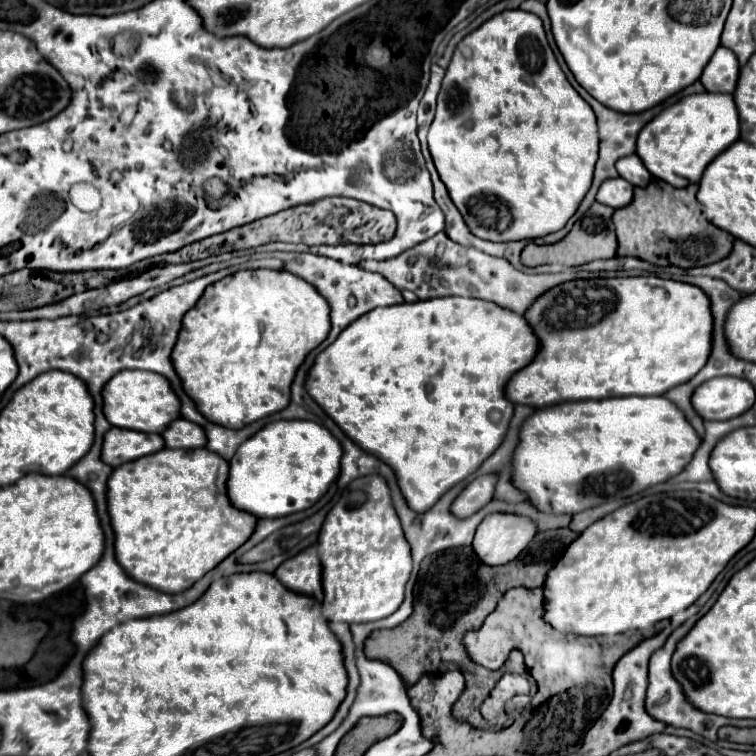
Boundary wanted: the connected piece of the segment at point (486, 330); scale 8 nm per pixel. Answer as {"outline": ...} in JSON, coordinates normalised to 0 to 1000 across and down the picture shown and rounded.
{"outline":[[[579,393],[579,396],[566,396],[566,398],[550,398],[550,401],[532,401],[521,406],[500,406],[492,409],[489,414],[474,419],[468,427],[463,427],[447,448],[434,456],[421,472],[415,475],[415,483],[407,491],[405,499],[405,517],[407,522],[431,544],[431,549],[471,586],[476,589],[484,599],[500,604],[503,610],[511,610],[526,631],[526,644],[532,647],[534,660],[540,663],[542,673],[550,679],[566,676],[593,647],[598,647],[603,639],[624,628],[643,604],[648,604],[656,591],[664,586],[664,578],[672,567],[675,552],[680,546],[680,536],[667,525],[667,512],[672,501],[690,485],[696,485],[706,467],[712,462],[712,451],[701,435],[701,430],[693,425],[690,417],[675,414],[667,406],[659,406],[648,398],[638,396],[614,396],[614,393]]]}

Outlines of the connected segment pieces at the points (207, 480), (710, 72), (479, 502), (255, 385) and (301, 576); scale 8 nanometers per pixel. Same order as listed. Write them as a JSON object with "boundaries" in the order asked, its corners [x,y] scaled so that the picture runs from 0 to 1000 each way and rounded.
{"boundaries":[[[[214,594],[204,602],[159,615],[146,628],[143,673],[151,700],[153,742],[167,753],[177,769],[198,774],[214,784],[238,784],[257,774],[270,758],[283,753],[310,726],[315,726],[336,702],[339,687],[307,671],[299,655],[302,610],[275,594]]],[[[952,60],[942,73],[942,78],[937,81],[937,86],[931,89],[926,107],[939,123],[968,123],[974,115],[976,94],[979,86],[974,73]]],[[[638,628],[638,631],[630,631],[601,663],[598,668],[598,679],[601,684],[611,687],[611,684],[622,684],[627,681],[630,676],[635,676],[648,660],[651,660],[651,652],[653,652],[653,639],[656,639],[656,631],[653,628]]],[[[339,356],[339,358],[315,358],[310,364],[302,364],[296,369],[291,369],[288,374],[280,374],[272,380],[272,385],[267,388],[267,393],[262,396],[262,401],[243,417],[241,422],[241,433],[235,438],[235,451],[228,462],[228,483],[241,504],[241,512],[246,515],[246,520],[254,522],[259,541],[275,554],[283,557],[286,562],[299,562],[302,567],[317,567],[323,562],[331,562],[347,552],[354,552],[365,544],[373,544],[381,533],[384,533],[384,507],[392,496],[392,488],[397,485],[397,480],[402,478],[402,472],[418,462],[437,440],[437,409],[434,401],[429,398],[429,393],[421,390],[421,385],[405,374],[397,366],[389,366],[381,358],[360,358],[360,356]]],[[[413,721],[394,731],[386,739],[378,739],[362,761],[368,769],[397,787],[415,790],[418,795],[426,795],[426,771],[423,771],[423,739],[421,739],[421,724]]]]}

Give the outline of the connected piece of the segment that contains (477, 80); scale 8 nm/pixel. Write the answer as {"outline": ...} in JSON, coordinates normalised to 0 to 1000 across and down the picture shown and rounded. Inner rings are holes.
{"outline":[[[669,12],[659,20],[653,20],[651,25],[646,25],[643,30],[638,30],[632,38],[619,44],[606,57],[606,62],[598,73],[598,81],[590,91],[585,118],[579,123],[577,155],[566,171],[566,194],[571,202],[574,218],[582,229],[582,237],[593,247],[593,255],[595,255],[601,271],[606,274],[616,298],[622,300],[622,306],[630,313],[638,313],[646,319],[706,316],[706,313],[720,313],[725,308],[733,308],[749,298],[749,292],[762,282],[767,266],[772,263],[772,258],[778,255],[778,250],[783,245],[783,229],[786,229],[786,218],[791,213],[791,165],[788,165],[788,155],[786,155],[786,147],[780,144],[780,139],[765,126],[765,120],[754,112],[746,94],[741,91],[741,86],[722,54],[722,44],[720,44],[720,36],[717,36],[717,28],[712,20],[706,20],[701,15],[690,15],[690,12]],[[616,65],[622,67],[619,75],[614,70]]]}

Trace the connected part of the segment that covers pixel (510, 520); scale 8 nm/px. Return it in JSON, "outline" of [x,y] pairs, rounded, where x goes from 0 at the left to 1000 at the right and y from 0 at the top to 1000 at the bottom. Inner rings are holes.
{"outline":[[[646,681],[630,700],[627,731],[643,747],[667,747],[680,742],[709,708],[709,694],[685,681]]]}

